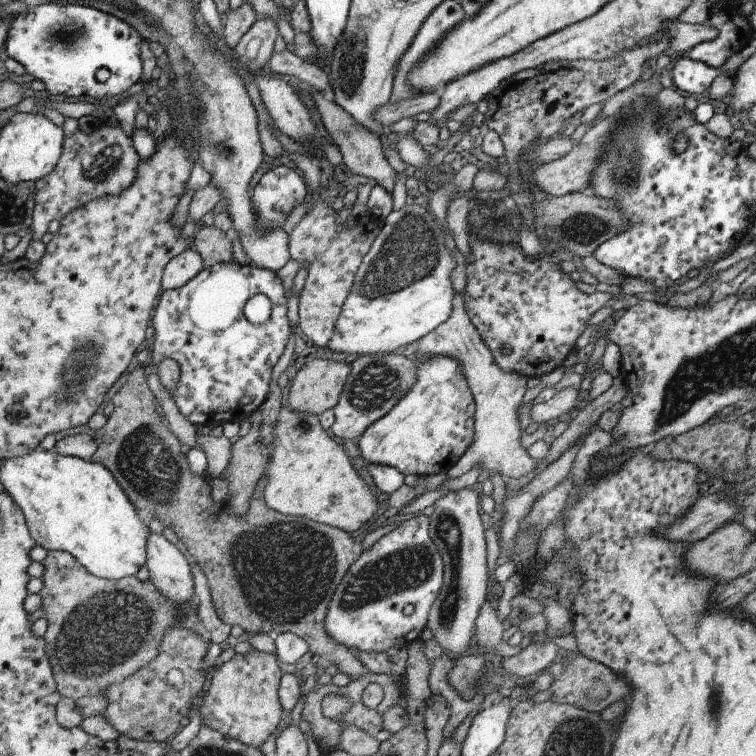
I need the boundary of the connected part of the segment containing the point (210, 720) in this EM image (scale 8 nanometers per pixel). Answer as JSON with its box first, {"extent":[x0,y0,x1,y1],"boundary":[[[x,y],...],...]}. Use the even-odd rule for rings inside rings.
{"extent":[200,649,283,747],"boundary":[[[258,649],[248,654],[236,653],[227,662],[219,662],[210,672],[200,706],[205,725],[245,745],[259,747],[281,721],[279,686],[283,674],[278,662],[276,654]]]}

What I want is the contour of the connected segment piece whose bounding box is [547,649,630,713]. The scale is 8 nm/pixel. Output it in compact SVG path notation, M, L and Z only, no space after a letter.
M562 649L559 655L560 662L564 665L564 673L560 678L554 679L547 688L552 692L551 703L574 705L588 712L600 713L602 708L606 708L608 704L614 704L614 700L622 700L622 696L626 696L626 692L630 692L630 684L626 684L626 680L622 680L622 676L616 676L602 663L587 659L577 651Z

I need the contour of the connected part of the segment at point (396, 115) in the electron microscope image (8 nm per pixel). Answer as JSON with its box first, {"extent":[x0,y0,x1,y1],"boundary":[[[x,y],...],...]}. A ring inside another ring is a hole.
{"extent":[373,93,440,129],"boundary":[[[428,93],[418,97],[410,97],[395,101],[392,95],[389,101],[377,108],[373,118],[380,123],[380,126],[389,129],[394,123],[406,117],[412,117],[420,112],[430,112],[437,107],[440,93]]]}

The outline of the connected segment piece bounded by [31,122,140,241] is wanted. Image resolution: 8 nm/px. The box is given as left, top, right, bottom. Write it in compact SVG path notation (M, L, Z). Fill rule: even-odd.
M96 122L89 133L84 132L82 129L77 129L70 136L64 136L62 154L58 159L57 165L52 169L52 172L34 182L35 205L33 223L31 224L32 241L41 240L44 233L48 232L48 224L50 224L51 220L57 219L60 221L64 215L89 200L113 195L124 190L135 179L139 162L140 156L134 148L131 136L127 136L120 125L100 125Z

